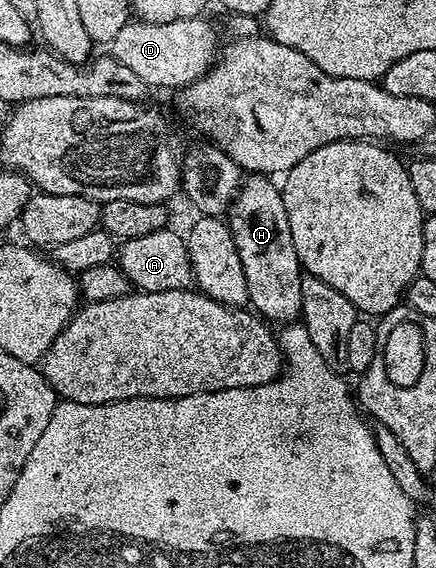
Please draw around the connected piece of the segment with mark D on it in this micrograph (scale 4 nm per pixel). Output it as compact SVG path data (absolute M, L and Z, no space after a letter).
M205 18L152 25L136 19L126 23L108 45L109 54L131 68L149 88L181 89L206 74L217 60L220 42Z

